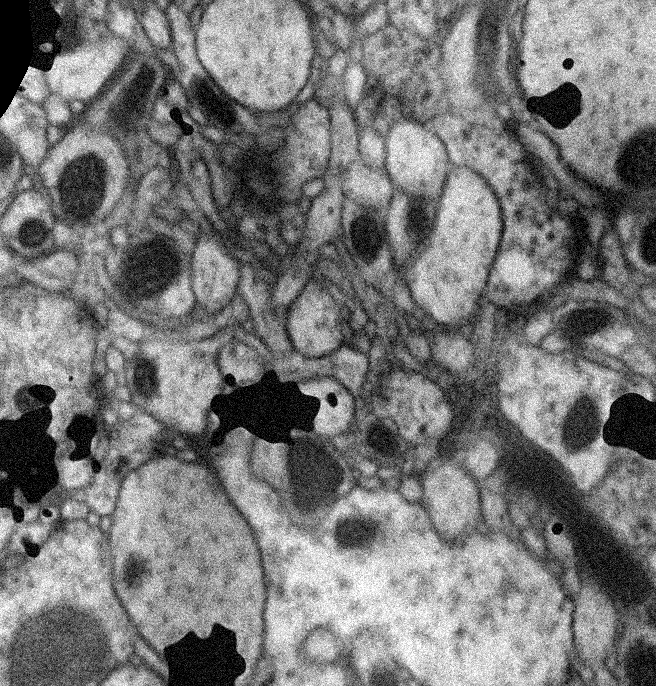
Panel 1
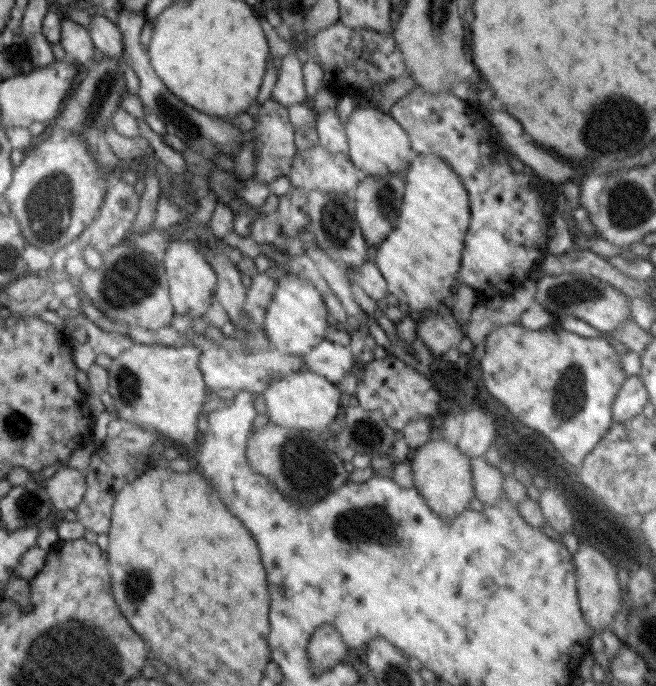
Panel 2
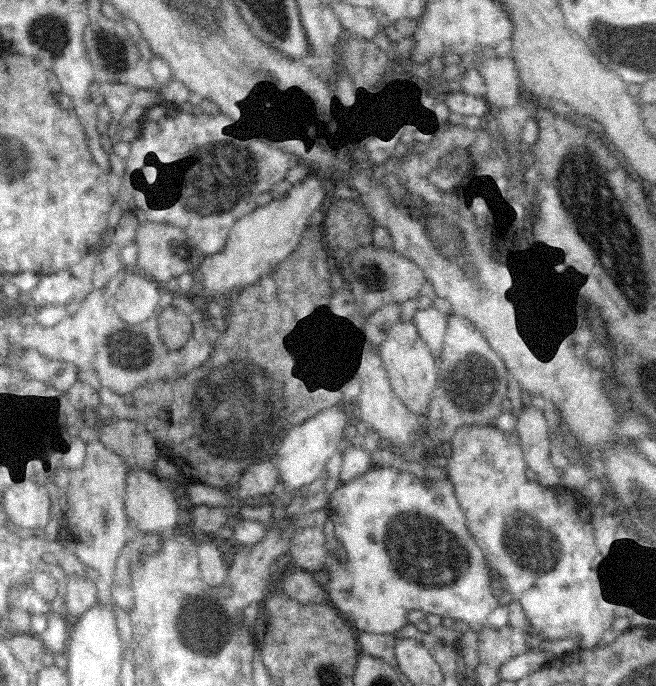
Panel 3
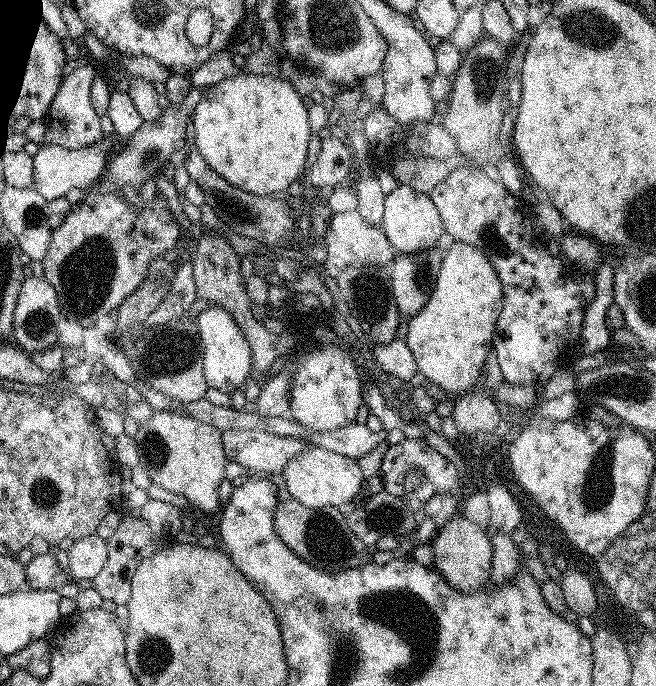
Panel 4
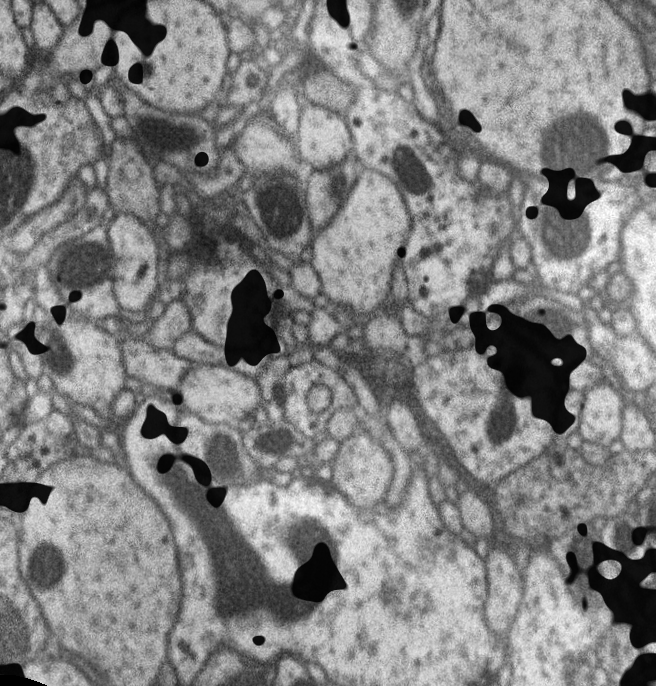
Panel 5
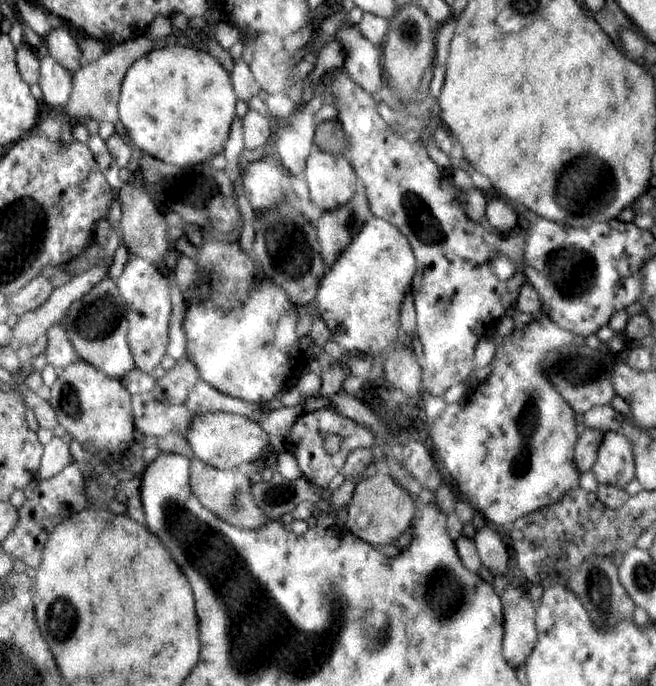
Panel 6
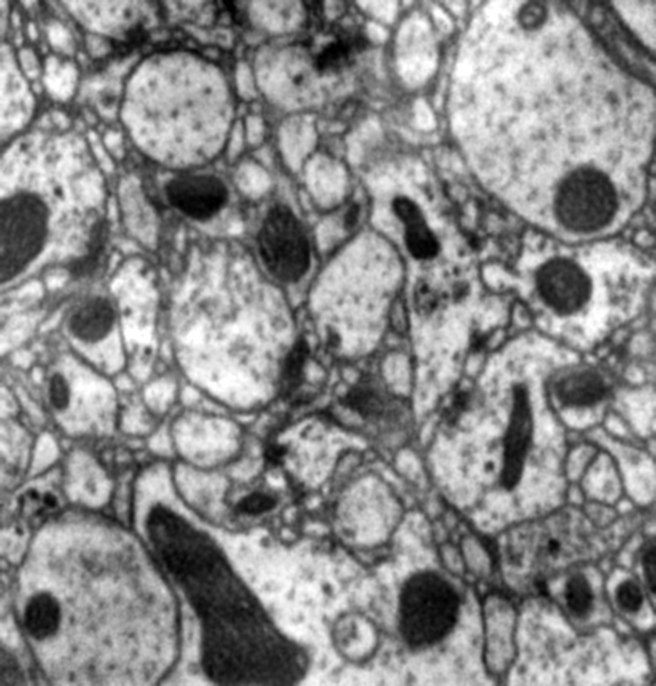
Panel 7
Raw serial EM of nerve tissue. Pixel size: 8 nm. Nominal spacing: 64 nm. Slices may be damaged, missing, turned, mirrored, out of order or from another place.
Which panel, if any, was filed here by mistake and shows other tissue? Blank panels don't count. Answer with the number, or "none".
3

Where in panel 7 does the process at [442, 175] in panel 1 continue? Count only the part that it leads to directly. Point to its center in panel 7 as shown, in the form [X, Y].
[328, 182]

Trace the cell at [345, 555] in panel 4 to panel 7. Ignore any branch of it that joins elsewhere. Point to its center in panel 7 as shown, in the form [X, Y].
[206, 492]

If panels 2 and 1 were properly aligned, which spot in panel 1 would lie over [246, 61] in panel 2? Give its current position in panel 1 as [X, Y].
[292, 59]

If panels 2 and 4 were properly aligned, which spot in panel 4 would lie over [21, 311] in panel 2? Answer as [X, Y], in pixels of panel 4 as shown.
[51, 378]

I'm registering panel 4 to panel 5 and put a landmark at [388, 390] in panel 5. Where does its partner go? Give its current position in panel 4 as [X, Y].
[485, 464]

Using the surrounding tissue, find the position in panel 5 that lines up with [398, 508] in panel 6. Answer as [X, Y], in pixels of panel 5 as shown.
[383, 462]

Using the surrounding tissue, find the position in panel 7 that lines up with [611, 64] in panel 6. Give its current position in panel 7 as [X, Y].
[612, 81]

